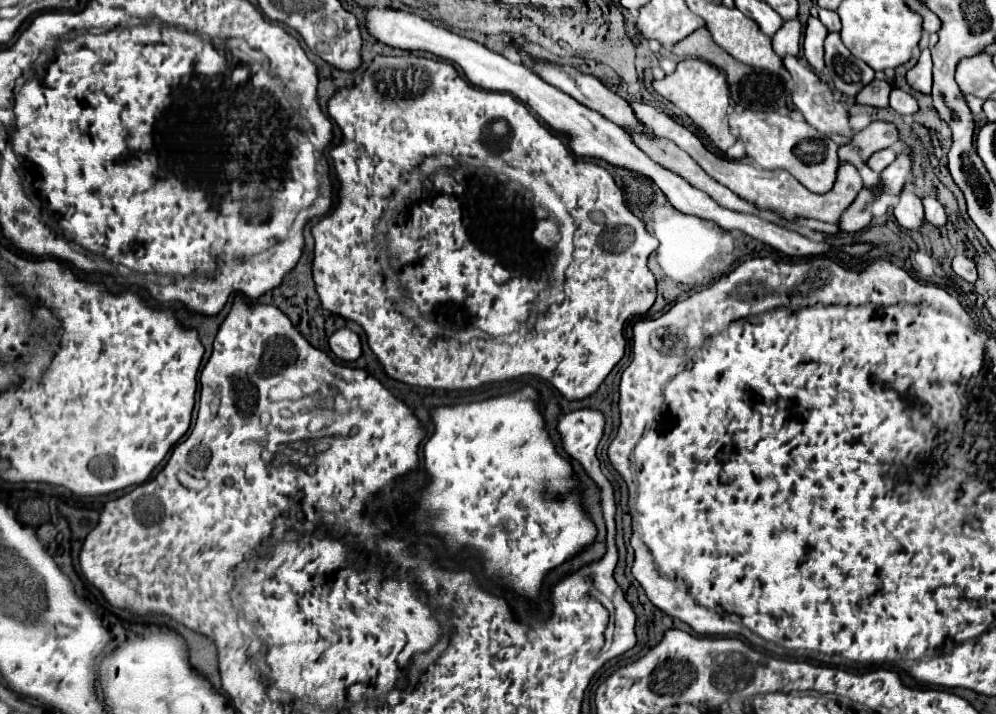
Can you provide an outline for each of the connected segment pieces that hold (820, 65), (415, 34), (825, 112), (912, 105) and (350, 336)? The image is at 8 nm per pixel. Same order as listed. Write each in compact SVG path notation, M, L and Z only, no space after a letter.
M812 16L808 20L806 32L804 32L804 58L816 70L824 70L824 38L826 38L826 34L828 34L828 30L824 28L824 24L816 16Z
M366 8L366 26L368 32L394 48L402 48L402 50L426 50L432 52L436 56L442 56L450 62L456 62L458 66L462 66L466 78L486 90L502 90L502 92L510 92L512 96L516 96L518 100L522 100L524 104L528 104L534 112L538 112L538 116L542 116L546 120L548 126L552 126L556 132L564 134L568 138L568 146L572 148L572 152L576 156L588 156L588 158L596 158L596 160L604 160L616 168L624 168L630 172L638 172L646 178L650 178L668 198L668 202L684 212L684 214L692 214L692 216L700 216L704 220L712 220L716 224L720 224L720 228L724 230L740 230L744 234L748 234L754 240L760 240L762 244L772 246L774 250L786 254L786 256L822 256L828 254L832 250L844 252L852 258L862 258L866 256L874 244L846 244L846 246L830 246L826 242L814 242L802 234L798 234L796 230L790 230L782 224L770 222L766 218L758 218L754 214L740 214L740 212L732 212L726 210L722 206L718 206L706 192L692 188L684 178L676 176L674 172L666 170L664 166L656 164L654 160L650 160L634 142L632 138L616 124L608 122L608 118L600 116L600 112L592 112L588 106L580 104L578 100L574 100L572 96L560 92L554 86L548 86L540 76L536 76L528 66L520 64L520 62L512 62L506 56L470 40L464 36L458 36L442 26L436 26L430 20L424 20L420 16L408 14L408 12L400 12L400 10L378 10L378 8Z
M784 56L782 60L784 60L784 66L788 68L788 72L792 74L792 80L794 80L792 102L804 114L806 122L812 124L812 126L816 126L824 134L830 134L830 132L850 134L852 132L852 126L848 122L848 110L846 110L846 106L842 102L838 102L834 98L834 92L828 88L828 84L822 82L808 66L804 66L800 62L800 58L796 58L796 56Z
M894 88L890 94L890 106L902 116L912 116L918 112L916 98L904 90L898 90L898 88Z
M340 328L330 336L330 350L346 362L358 360L362 354L362 344L360 344L360 336L356 332L352 332L350 328Z

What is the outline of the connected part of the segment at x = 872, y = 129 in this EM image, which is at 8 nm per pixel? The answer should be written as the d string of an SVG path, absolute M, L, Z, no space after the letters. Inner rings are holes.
M876 120L870 126L866 126L864 130L860 130L852 142L844 148L838 150L838 156L842 160L850 160L856 168L862 168L864 162L880 148L888 148L900 142L900 134L896 130L894 124L884 122L884 120Z

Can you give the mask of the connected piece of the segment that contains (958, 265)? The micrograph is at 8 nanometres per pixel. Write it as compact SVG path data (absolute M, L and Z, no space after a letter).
M958 254L958 256L952 260L952 270L954 270L956 276L964 278L966 282L976 282L976 264L974 264L970 258Z

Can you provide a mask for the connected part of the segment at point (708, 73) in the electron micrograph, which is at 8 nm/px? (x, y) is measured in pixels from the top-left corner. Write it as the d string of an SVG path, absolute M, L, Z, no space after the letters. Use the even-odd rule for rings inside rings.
M686 58L678 64L678 68L670 76L662 80L654 80L652 86L660 96L668 98L684 114L688 114L722 152L726 152L736 142L736 138L730 134L730 128L728 128L728 104L730 104L728 84L724 74L716 66L698 58Z

